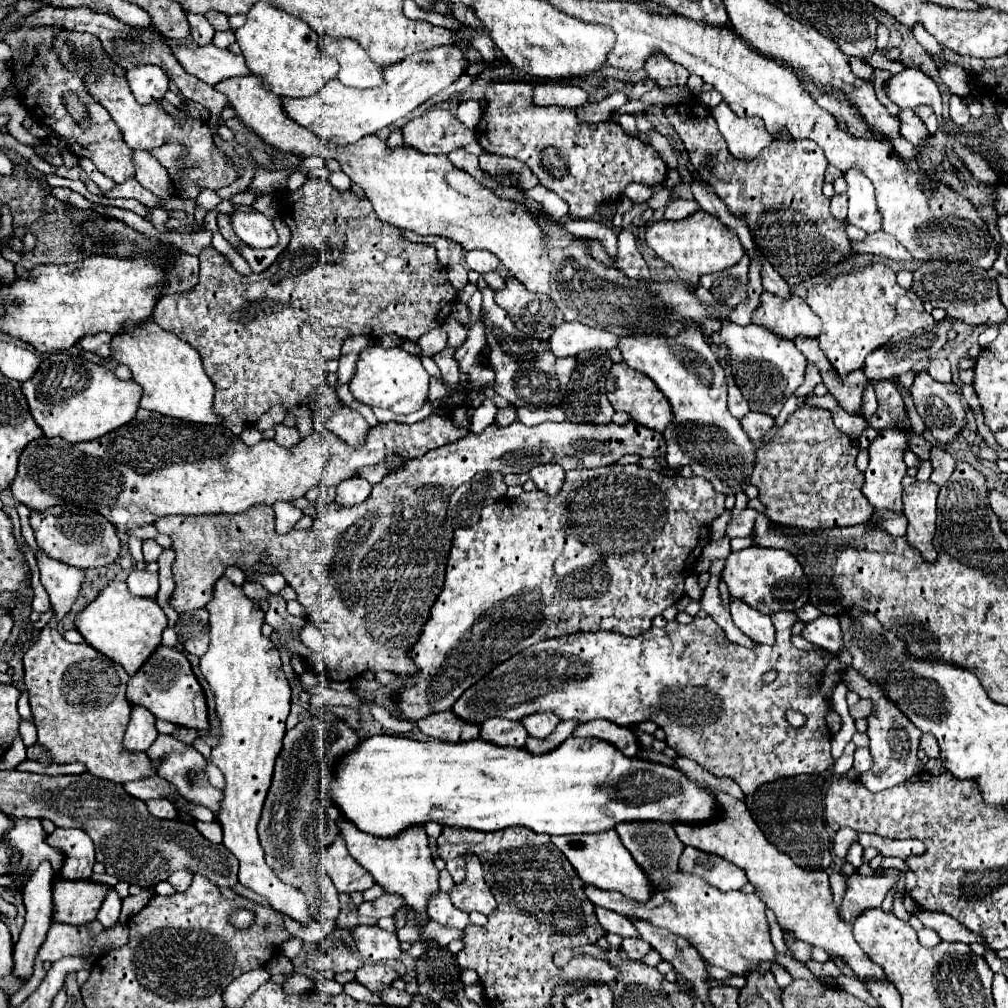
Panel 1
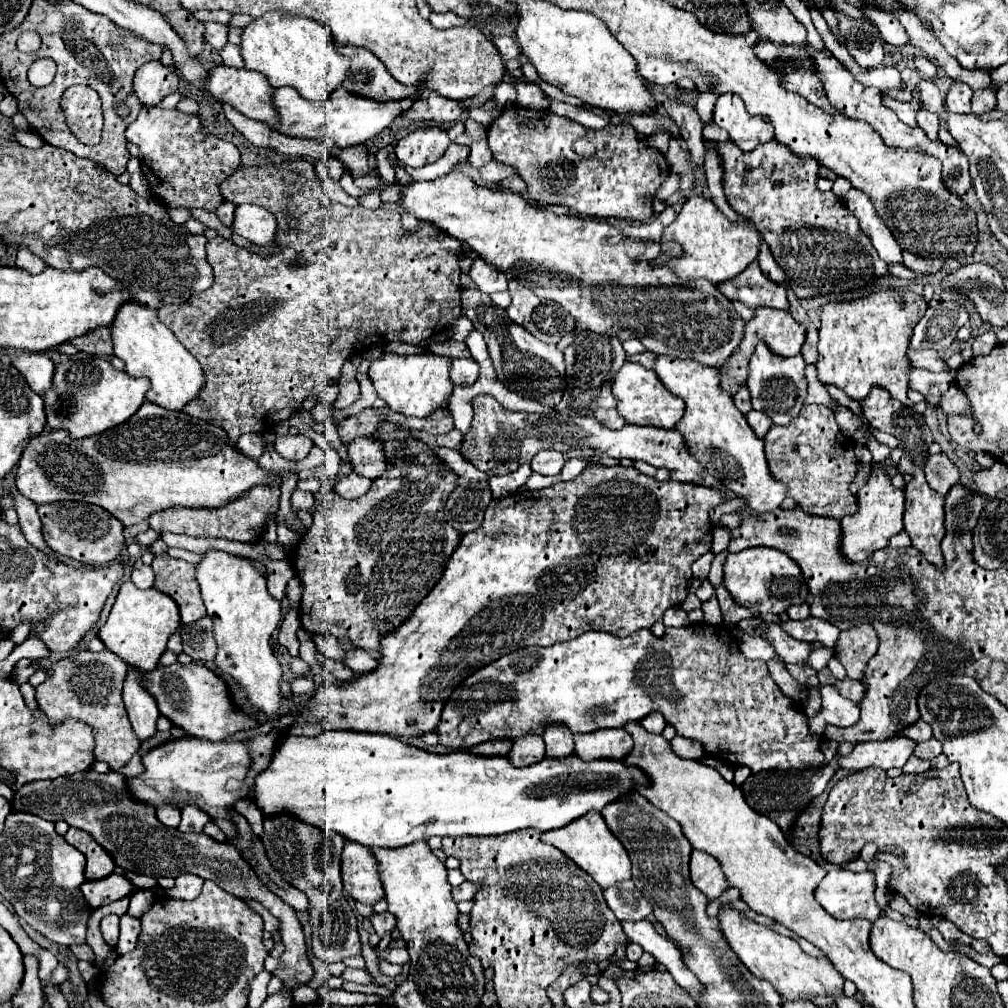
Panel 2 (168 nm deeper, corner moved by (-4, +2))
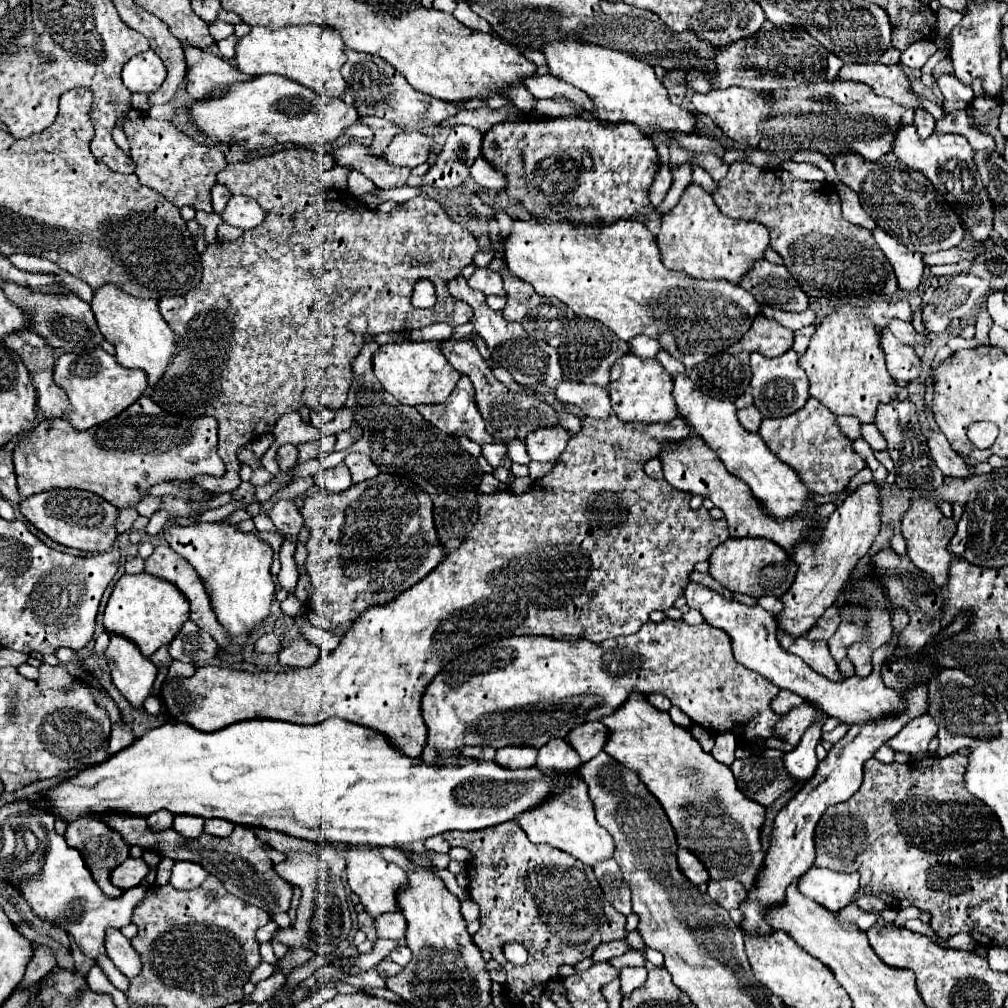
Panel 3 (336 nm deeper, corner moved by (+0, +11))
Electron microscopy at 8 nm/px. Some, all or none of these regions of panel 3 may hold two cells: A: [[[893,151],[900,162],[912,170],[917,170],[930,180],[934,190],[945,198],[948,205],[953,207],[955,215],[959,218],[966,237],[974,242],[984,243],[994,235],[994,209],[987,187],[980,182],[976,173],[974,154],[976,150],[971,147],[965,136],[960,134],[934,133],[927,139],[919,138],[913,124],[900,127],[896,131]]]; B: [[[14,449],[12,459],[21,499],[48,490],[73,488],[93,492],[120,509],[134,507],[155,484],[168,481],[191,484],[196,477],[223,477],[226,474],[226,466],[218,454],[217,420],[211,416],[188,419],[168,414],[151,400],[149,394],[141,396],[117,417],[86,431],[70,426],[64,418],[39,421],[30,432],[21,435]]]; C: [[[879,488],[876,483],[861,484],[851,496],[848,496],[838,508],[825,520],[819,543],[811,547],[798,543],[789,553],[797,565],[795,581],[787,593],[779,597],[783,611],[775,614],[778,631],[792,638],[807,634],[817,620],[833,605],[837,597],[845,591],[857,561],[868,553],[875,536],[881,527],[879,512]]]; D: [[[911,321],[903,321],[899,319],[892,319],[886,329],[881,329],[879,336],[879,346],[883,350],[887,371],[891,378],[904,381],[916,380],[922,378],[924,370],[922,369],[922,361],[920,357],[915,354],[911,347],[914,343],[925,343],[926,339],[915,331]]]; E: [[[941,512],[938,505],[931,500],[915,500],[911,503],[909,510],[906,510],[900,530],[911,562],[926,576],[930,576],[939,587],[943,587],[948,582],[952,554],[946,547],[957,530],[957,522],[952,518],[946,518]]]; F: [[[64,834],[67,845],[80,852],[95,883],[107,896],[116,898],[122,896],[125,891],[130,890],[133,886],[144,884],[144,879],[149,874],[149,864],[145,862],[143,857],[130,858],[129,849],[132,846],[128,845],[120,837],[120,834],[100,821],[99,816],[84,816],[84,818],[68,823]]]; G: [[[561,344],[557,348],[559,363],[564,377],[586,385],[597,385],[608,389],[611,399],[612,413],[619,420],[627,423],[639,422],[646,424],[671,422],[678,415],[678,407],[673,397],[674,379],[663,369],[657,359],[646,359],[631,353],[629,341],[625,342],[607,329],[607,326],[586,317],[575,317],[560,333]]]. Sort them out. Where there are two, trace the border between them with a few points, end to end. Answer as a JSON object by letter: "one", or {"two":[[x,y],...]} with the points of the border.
{"A":"one","B":"one","C":"one","D":{"two":[[886,329],[904,344],[911,345]]},"E":"one","F":{"two":[[129,858],[127,857],[119,864],[110,873],[109,877],[115,885],[125,890]]},"G":{"two":[[630,353],[621,356],[610,368],[608,388]]}}

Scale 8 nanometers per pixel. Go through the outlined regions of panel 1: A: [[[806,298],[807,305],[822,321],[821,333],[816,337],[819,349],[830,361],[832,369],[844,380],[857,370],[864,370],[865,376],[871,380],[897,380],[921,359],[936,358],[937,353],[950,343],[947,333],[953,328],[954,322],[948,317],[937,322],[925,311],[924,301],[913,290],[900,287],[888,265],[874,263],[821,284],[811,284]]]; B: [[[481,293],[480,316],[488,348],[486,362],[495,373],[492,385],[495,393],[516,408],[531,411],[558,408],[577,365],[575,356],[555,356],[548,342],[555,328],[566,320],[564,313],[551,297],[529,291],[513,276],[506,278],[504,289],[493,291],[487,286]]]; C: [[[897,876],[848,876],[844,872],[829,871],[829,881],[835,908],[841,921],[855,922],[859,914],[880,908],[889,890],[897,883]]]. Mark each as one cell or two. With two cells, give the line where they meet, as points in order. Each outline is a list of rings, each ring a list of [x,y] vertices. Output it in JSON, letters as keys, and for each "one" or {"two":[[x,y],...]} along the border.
{"A":{"two":[[937,322],[932,329],[897,332],[865,358],[864,369]]},"B":{"two":[[496,291],[494,293],[494,301],[504,310],[517,329],[524,334],[547,341]]},"C":{"two":[[848,876],[844,882],[839,907]]}}

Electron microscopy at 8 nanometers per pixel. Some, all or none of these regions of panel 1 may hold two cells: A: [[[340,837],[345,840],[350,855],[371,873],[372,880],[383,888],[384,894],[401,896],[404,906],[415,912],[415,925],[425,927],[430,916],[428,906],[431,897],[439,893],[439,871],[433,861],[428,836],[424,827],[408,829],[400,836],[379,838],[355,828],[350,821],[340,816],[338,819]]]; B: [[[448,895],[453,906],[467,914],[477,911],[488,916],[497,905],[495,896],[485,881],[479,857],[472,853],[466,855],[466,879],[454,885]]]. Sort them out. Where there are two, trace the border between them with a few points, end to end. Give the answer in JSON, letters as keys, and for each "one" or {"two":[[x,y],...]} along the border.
{"A":"one","B":"one"}

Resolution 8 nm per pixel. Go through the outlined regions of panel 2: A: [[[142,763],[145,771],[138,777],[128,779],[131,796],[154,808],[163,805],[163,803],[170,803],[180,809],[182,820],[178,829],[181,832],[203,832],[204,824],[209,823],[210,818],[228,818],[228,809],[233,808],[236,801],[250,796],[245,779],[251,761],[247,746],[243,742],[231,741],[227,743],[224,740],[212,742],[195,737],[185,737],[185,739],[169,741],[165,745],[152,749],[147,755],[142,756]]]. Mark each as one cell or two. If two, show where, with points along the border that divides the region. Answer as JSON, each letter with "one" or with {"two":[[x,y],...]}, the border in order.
{"A":{"two":[[180,810],[185,805],[191,803],[195,804],[210,817]]}}

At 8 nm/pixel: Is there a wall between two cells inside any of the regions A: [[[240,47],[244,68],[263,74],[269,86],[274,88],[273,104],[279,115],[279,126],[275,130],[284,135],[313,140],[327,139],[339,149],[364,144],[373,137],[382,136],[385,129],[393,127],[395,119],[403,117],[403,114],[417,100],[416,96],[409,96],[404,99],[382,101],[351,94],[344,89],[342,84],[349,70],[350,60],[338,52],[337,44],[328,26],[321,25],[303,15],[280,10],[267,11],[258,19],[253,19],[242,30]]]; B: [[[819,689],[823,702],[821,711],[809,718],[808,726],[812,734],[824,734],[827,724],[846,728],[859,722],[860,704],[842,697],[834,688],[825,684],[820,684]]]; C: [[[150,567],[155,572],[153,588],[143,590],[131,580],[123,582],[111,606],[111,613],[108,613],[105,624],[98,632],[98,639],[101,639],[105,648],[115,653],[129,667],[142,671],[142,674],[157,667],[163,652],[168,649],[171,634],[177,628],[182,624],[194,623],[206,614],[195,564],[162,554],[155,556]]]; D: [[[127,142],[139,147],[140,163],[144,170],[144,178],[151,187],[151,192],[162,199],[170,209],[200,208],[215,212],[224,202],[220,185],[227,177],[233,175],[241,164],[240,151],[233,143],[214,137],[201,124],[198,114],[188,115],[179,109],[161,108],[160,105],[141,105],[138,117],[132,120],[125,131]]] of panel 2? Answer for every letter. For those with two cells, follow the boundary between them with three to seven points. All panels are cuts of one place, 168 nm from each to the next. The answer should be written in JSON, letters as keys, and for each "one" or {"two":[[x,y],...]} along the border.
{"A":{"two":[[341,86],[339,85],[323,100],[304,98],[291,86],[280,86],[274,89]]},"B":"one","C":{"two":[[153,586],[164,592],[176,604],[182,623]]},"D":"one"}

